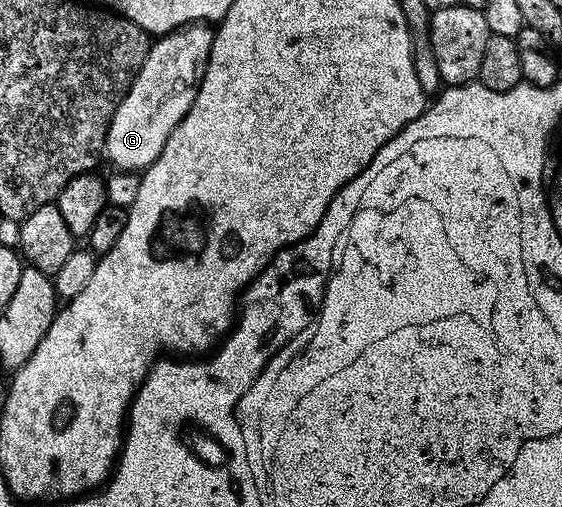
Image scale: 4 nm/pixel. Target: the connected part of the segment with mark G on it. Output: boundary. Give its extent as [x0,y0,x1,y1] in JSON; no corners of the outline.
[104,23,213,171]

